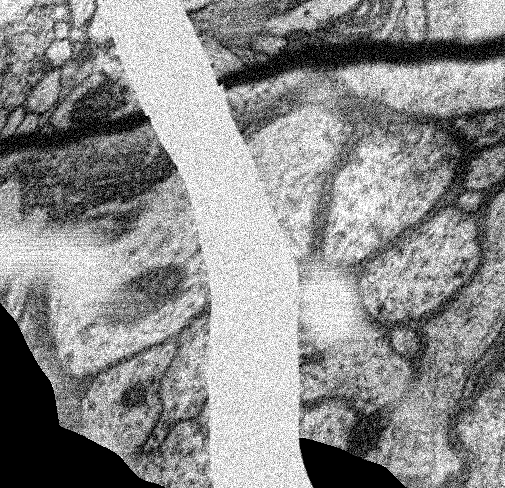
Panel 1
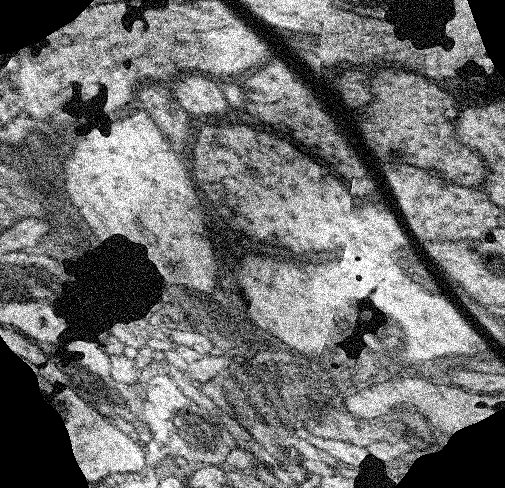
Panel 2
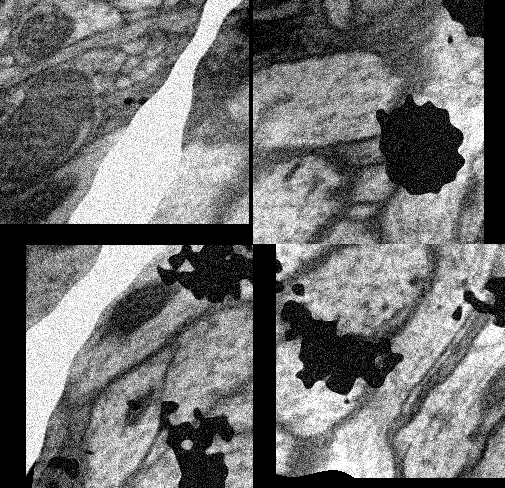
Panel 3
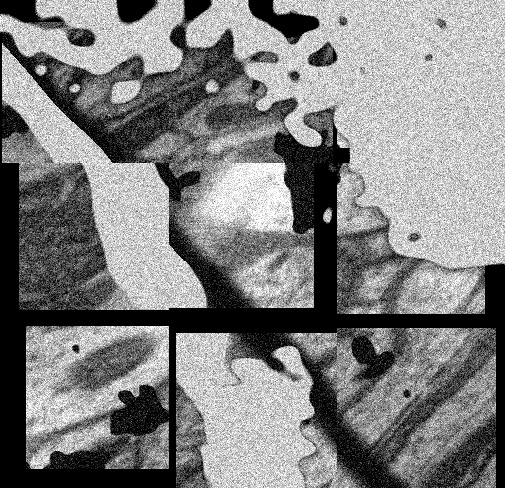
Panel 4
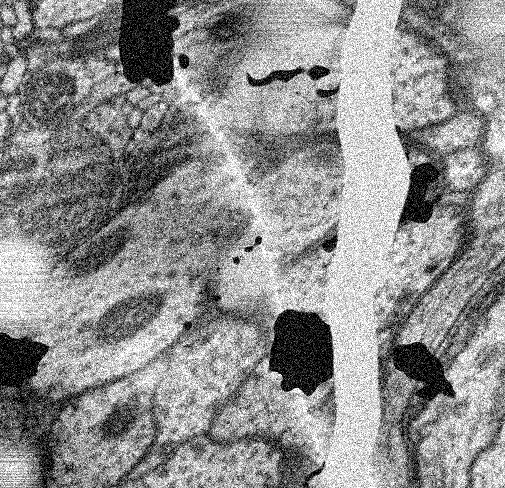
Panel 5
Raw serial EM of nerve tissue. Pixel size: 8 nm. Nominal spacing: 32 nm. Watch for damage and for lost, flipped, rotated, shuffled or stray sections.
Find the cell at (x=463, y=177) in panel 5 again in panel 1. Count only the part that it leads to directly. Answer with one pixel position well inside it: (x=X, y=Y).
(x=489, y=167)

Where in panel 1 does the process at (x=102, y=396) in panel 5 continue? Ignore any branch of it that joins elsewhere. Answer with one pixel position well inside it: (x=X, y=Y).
(x=120, y=412)

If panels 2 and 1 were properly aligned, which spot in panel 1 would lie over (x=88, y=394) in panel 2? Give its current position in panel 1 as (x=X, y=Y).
(x=258, y=0)

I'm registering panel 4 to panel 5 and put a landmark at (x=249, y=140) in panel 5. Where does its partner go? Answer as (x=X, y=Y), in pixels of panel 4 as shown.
(x=232, y=234)

